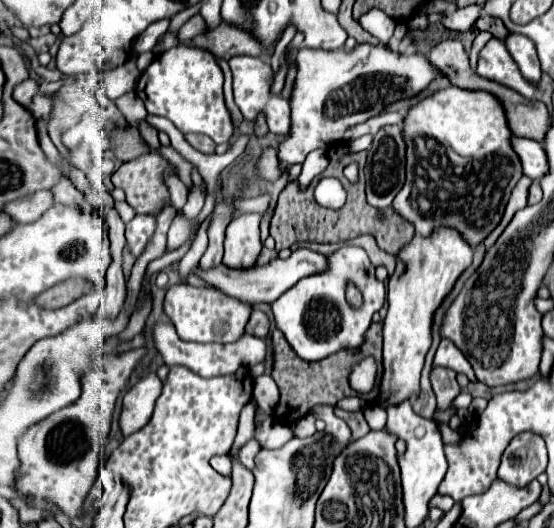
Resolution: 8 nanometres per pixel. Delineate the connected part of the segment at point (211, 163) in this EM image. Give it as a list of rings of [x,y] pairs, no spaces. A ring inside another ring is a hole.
[[[147,116],[147,122],[149,122],[153,128],[163,130],[163,132],[171,138],[171,146],[173,146],[185,160],[189,160],[191,164],[195,164],[195,166],[199,168],[199,174],[207,180],[209,192],[215,188],[217,174],[219,174],[223,168],[231,166],[231,164],[245,152],[247,142],[249,142],[250,138],[250,135],[242,135],[230,147],[229,152],[225,152],[225,154],[221,154],[221,156],[217,156],[217,154],[207,156],[207,154],[201,154],[199,150],[191,148],[191,146],[185,142],[183,134],[181,134],[169,120],[165,120],[165,118],[155,118],[155,116]]]

